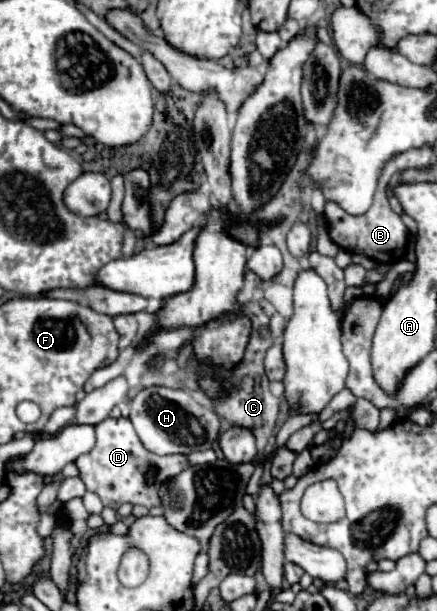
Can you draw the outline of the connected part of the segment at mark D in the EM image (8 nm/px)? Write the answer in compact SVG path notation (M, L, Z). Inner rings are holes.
M106 418L104 422L96 424L96 446L88 454L76 458L76 466L86 490L96 492L104 506L118 510L124 502L142 504L146 508L158 506L160 500L156 494L156 484L180 474L188 466L188 460L182 454L156 456L148 452L128 418Z

